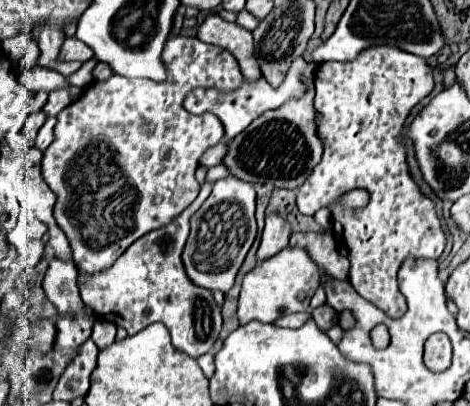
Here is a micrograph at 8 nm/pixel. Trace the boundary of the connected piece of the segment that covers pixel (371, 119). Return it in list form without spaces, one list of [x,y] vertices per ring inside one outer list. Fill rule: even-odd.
[[[394,46],[366,48],[354,62],[324,62],[316,74],[316,98],[314,106],[320,112],[318,132],[324,140],[324,154],[320,164],[308,176],[308,182],[298,190],[298,210],[302,214],[314,214],[328,206],[332,208],[334,222],[332,232],[338,252],[350,260],[350,284],[354,290],[390,318],[400,318],[406,312],[406,300],[398,290],[398,268],[406,258],[440,258],[446,238],[440,228],[432,200],[422,196],[416,182],[408,174],[406,152],[400,142],[400,130],[414,104],[418,104],[432,90],[432,72],[426,60],[404,52]],[[350,188],[366,188],[370,192],[370,204],[360,210],[344,210],[334,202]]]

